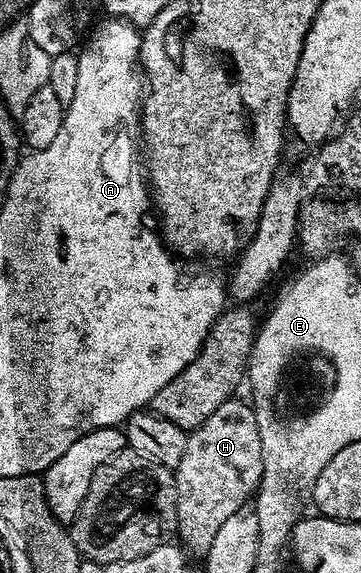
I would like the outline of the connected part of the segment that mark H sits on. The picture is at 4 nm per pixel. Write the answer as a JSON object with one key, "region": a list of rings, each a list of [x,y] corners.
{"region":[[[229,398],[204,424],[189,431],[184,460],[173,467],[174,485],[178,488],[176,534],[179,539],[182,537],[181,545],[198,556],[206,555],[224,520],[247,505],[262,483],[262,441],[256,412],[249,401],[240,399]]]}

